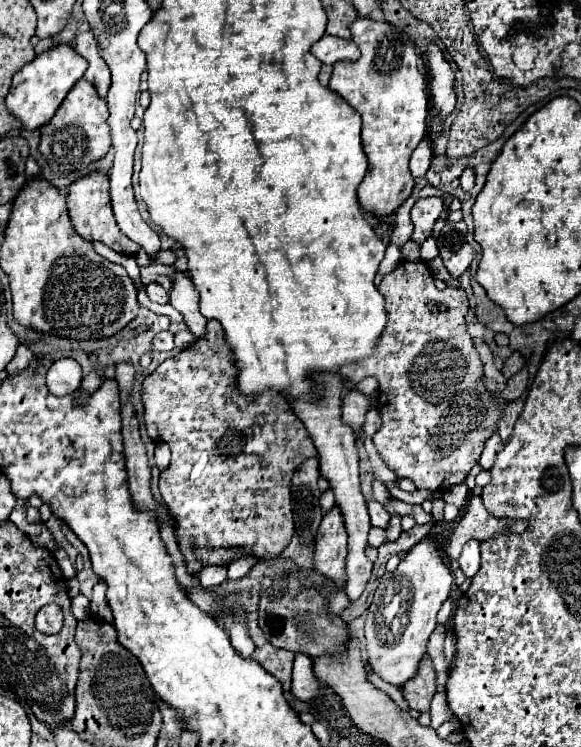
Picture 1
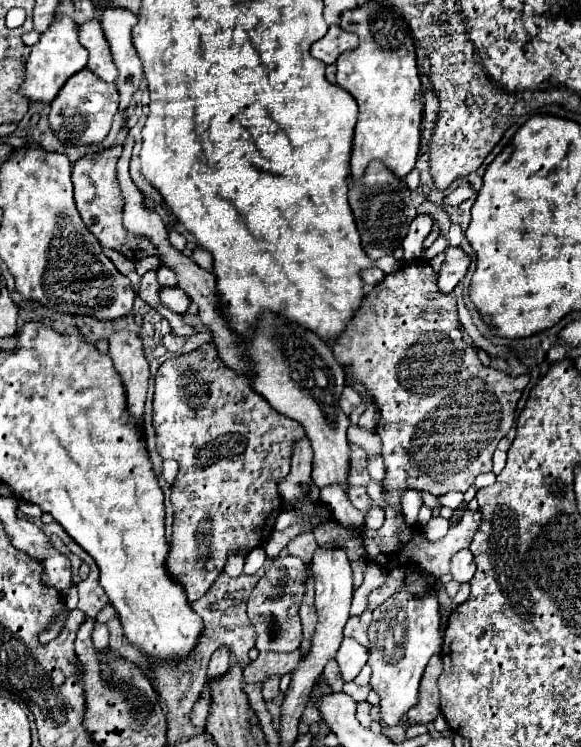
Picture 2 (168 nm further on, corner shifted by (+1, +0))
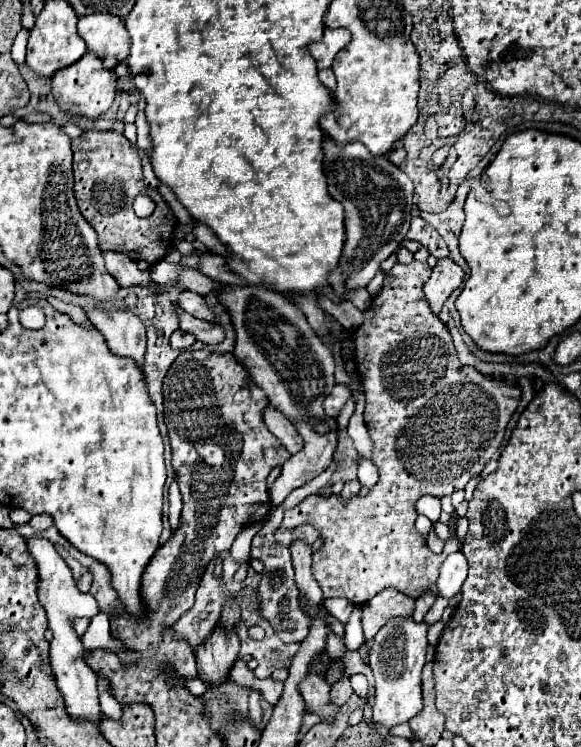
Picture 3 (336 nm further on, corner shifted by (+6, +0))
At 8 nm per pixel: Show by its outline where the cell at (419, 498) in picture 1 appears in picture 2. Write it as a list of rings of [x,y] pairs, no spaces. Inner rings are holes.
[[[452,491],[452,493],[440,495],[438,501],[440,501],[440,505],[446,505],[446,507],[456,509],[456,507],[460,507],[460,505],[464,503],[464,497],[462,497],[462,493],[454,493],[454,491]]]

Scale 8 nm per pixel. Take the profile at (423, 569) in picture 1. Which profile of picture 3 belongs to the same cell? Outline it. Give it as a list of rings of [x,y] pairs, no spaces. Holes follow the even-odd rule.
[[[393,619],[375,635],[369,667],[375,675],[375,703],[371,721],[387,729],[407,723],[423,709],[421,697],[421,671],[427,655],[427,625],[413,619]]]

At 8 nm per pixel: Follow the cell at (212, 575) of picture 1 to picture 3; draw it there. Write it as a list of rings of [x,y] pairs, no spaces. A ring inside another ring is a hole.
[[[255,523],[251,527],[245,527],[233,541],[231,547],[231,557],[237,561],[249,561],[249,541],[253,539],[253,535],[263,527],[263,523]]]

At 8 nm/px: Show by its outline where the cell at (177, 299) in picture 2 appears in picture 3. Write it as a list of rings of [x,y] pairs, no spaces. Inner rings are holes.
[[[183,291],[181,297],[179,297],[179,307],[197,317],[197,319],[203,319],[203,321],[211,321],[211,323],[217,323],[215,319],[215,313],[211,311],[211,307],[205,303],[205,297],[199,295],[199,293],[193,293],[193,291]]]

